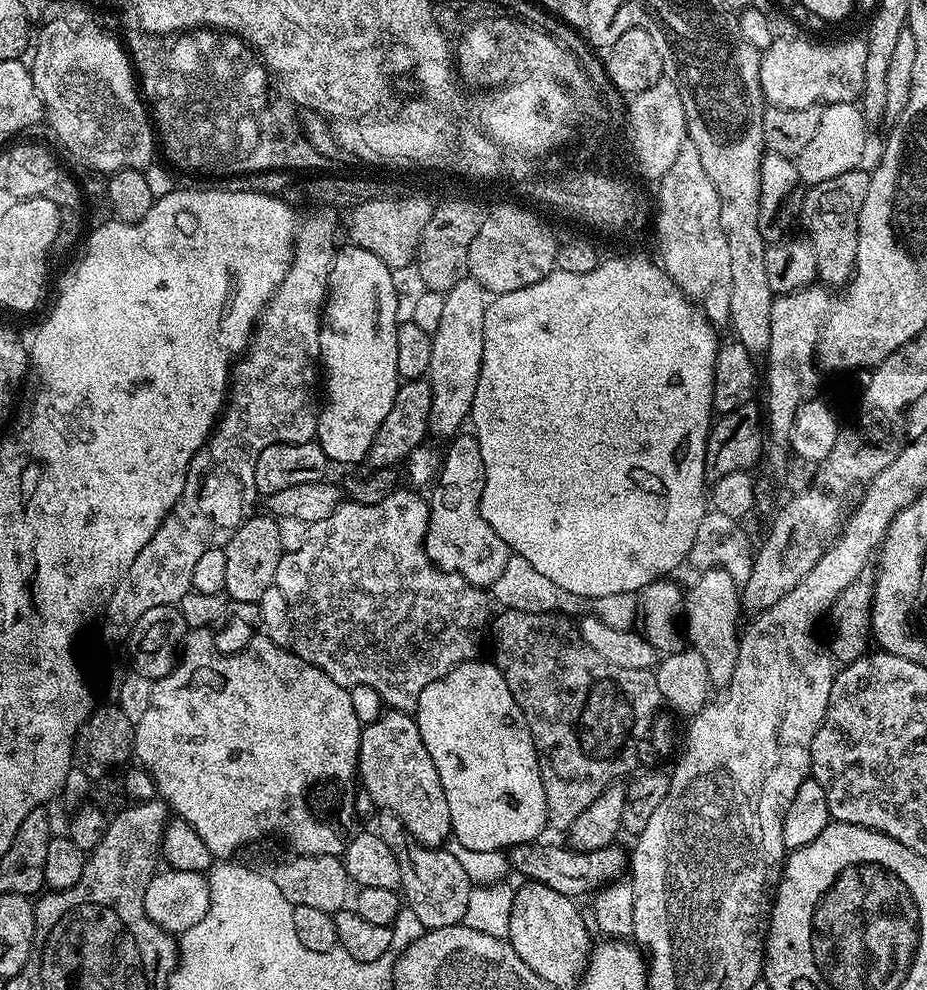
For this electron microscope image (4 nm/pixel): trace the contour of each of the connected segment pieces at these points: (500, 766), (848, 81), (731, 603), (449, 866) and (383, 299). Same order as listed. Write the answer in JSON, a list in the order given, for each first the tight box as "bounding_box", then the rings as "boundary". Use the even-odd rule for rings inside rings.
[{"bounding_box":[414,658,548,851],"boundary":[[[484,658],[469,660],[466,664],[459,664],[454,670],[447,672],[438,682],[430,682],[426,690],[418,698],[414,709],[416,725],[422,734],[422,742],[426,742],[426,750],[430,750],[430,758],[434,758],[434,766],[438,770],[438,778],[442,778],[442,790],[446,790],[446,806],[450,806],[450,818],[452,819],[452,836],[458,842],[462,842],[463,847],[469,847],[476,851],[501,851],[513,847],[514,842],[532,842],[537,839],[543,828],[548,824],[548,803],[546,794],[542,786],[540,777],[540,763],[536,757],[536,747],[532,741],[532,735],[528,729],[526,718],[514,702],[514,694],[510,694],[510,686],[506,686],[506,678],[495,666],[495,663],[484,661]]]},{"bounding_box":[760,36,870,108],"boundary":[[[780,36],[763,49],[760,88],[773,108],[816,108],[851,104],[864,88],[870,49],[863,39],[840,40],[837,44],[815,44],[804,36]]]},{"bounding_box":[683,567,742,687],"boundary":[[[712,567],[701,571],[698,580],[684,596],[683,615],[686,620],[686,632],[688,634],[689,645],[698,652],[706,661],[707,673],[715,687],[725,687],[732,680],[734,666],[737,665],[738,654],[740,653],[739,633],[736,632],[738,618],[742,616],[742,598],[738,584],[730,576],[725,567]]]},{"bounding_box":[378,811,474,930],"boundary":[[[381,811],[379,815],[378,835],[382,838],[382,842],[386,842],[386,846],[390,846],[390,850],[394,850],[394,858],[398,858],[402,870],[400,888],[407,907],[412,908],[414,914],[418,914],[418,920],[426,930],[461,923],[474,887],[471,878],[467,876],[465,870],[462,870],[461,863],[443,847],[426,848],[419,844],[408,833],[404,823],[391,812]]]},{"bounding_box":[315,246,398,464],"boundary":[[[347,246],[332,257],[332,269],[328,275],[328,291],[320,321],[320,359],[322,368],[328,371],[328,401],[319,409],[320,421],[315,439],[328,455],[329,461],[340,464],[356,464],[365,459],[371,450],[372,439],[378,434],[383,419],[394,406],[398,387],[398,346],[396,345],[396,299],[392,269],[378,254]]]}]

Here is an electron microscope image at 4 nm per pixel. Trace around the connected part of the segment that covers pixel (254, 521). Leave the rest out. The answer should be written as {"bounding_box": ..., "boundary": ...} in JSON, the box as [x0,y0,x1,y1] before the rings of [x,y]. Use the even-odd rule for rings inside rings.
{"bounding_box":[223,514,284,602],"boundary":[[[253,514],[245,520],[242,526],[238,526],[236,533],[224,545],[223,550],[226,554],[226,586],[224,592],[229,601],[232,602],[258,602],[262,598],[262,594],[276,583],[276,571],[278,570],[278,562],[284,557],[282,550],[282,541],[278,534],[278,526],[276,520],[271,515]]]}

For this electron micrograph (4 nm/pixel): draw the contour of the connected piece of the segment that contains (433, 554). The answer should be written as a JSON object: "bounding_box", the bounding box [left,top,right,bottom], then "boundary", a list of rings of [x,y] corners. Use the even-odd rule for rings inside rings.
{"bounding_box":[424,432,512,589],"boundary":[[[462,432],[451,439],[451,444],[444,456],[443,464],[435,481],[436,489],[430,496],[430,511],[428,513],[428,533],[424,536],[424,553],[436,567],[446,572],[458,573],[466,582],[477,588],[487,589],[498,578],[498,574],[506,568],[506,562],[512,555],[502,538],[498,537],[484,518],[480,506],[482,492],[485,490],[485,466],[478,442],[473,433]]]}

